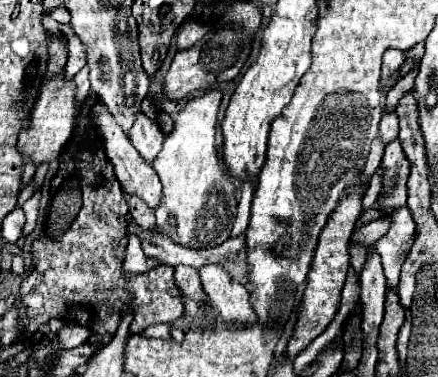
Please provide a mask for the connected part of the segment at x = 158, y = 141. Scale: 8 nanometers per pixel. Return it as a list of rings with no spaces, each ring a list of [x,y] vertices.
[[[138,113],[136,121],[134,121],[134,127],[130,129],[130,137],[132,137],[130,139],[132,145],[142,155],[142,159],[152,165],[152,161],[156,159],[156,155],[162,149],[162,141],[164,141],[162,131],[146,115]]]

